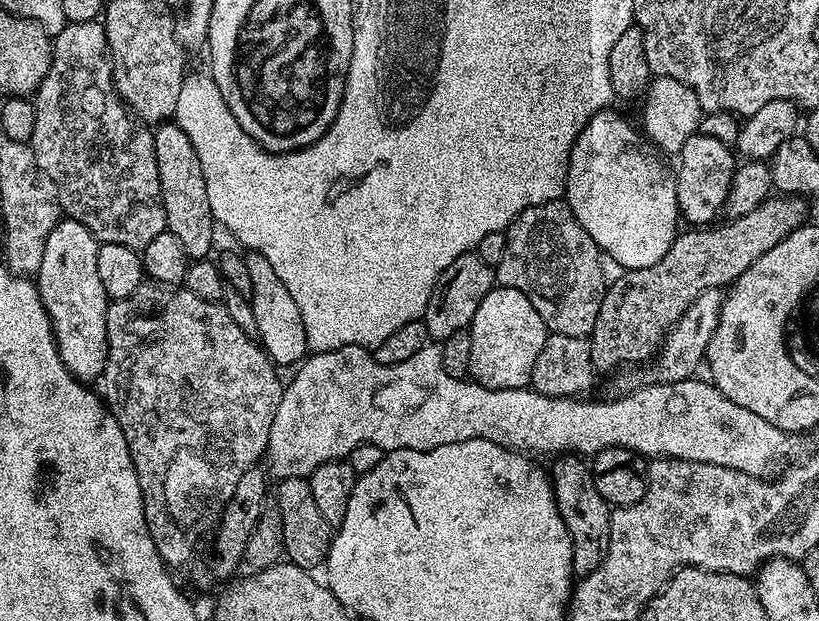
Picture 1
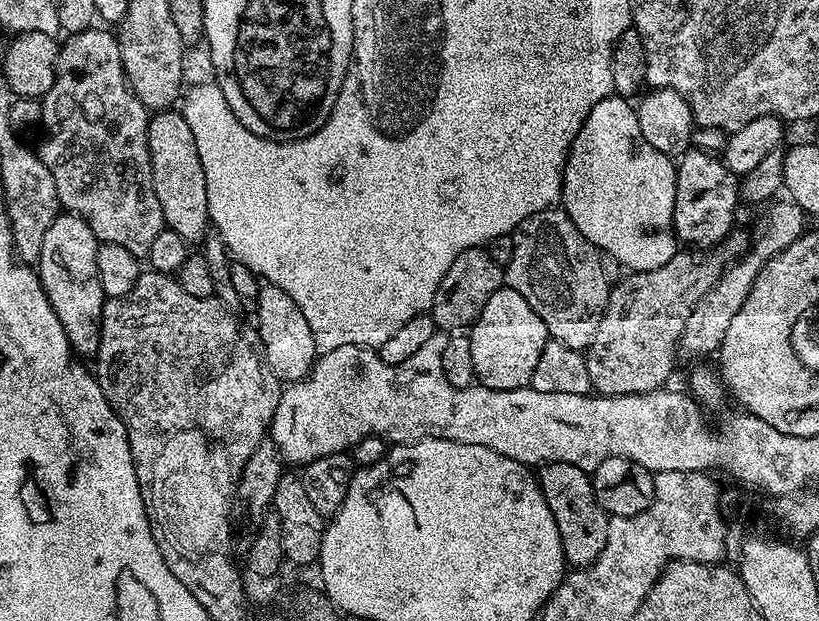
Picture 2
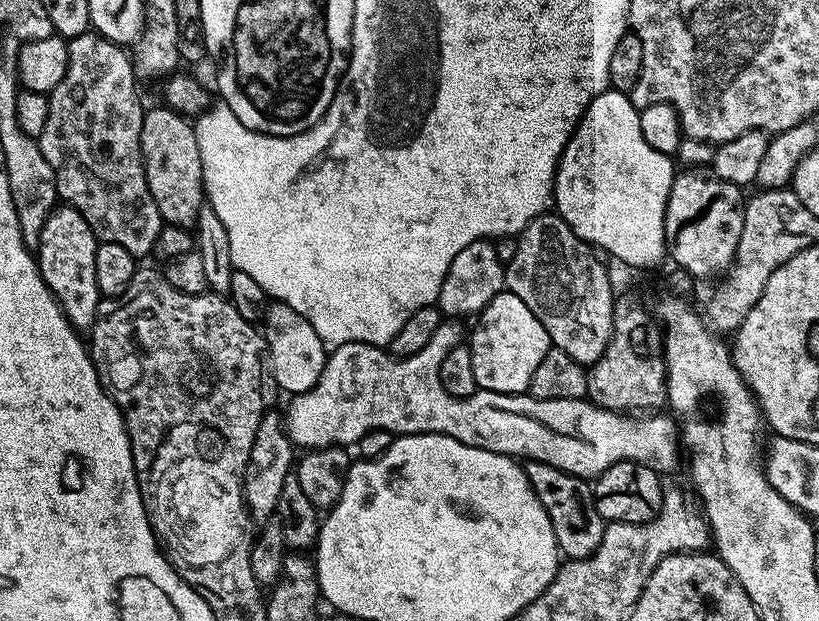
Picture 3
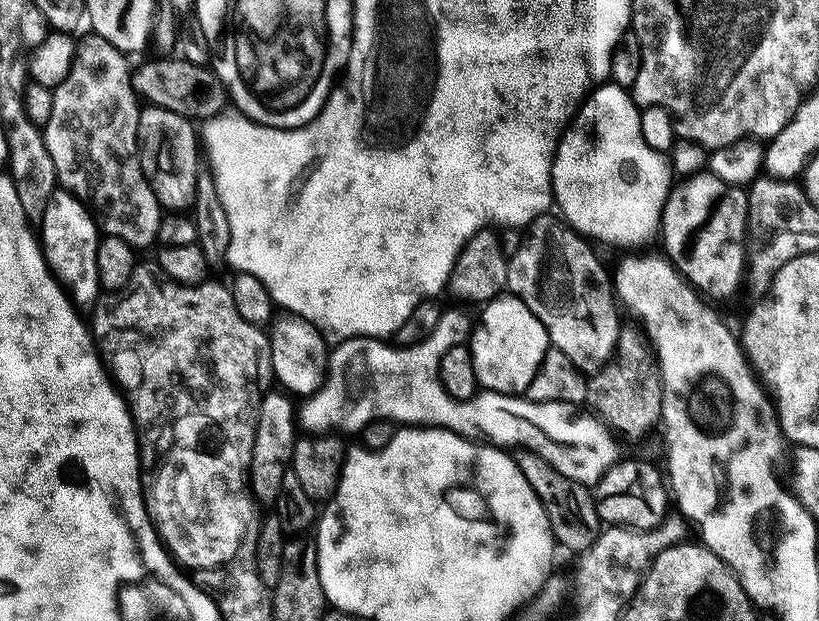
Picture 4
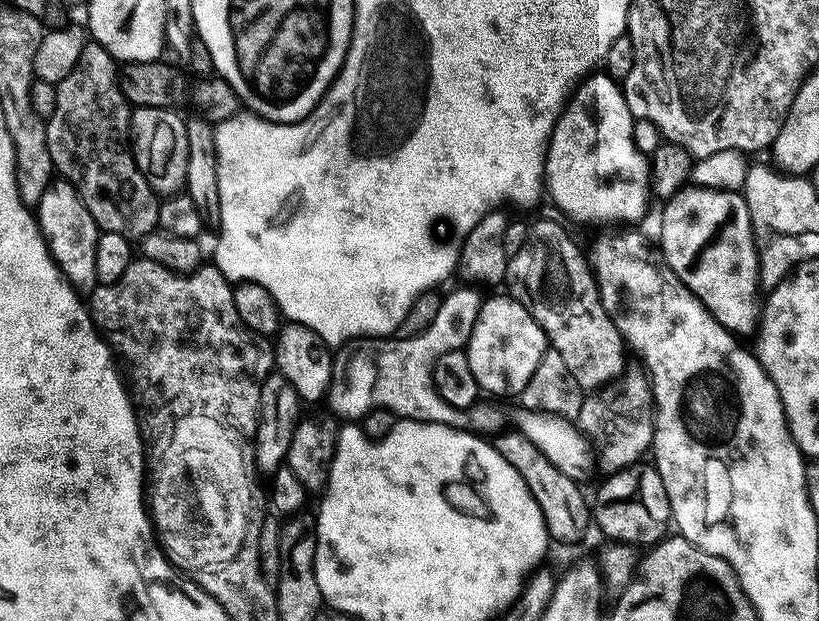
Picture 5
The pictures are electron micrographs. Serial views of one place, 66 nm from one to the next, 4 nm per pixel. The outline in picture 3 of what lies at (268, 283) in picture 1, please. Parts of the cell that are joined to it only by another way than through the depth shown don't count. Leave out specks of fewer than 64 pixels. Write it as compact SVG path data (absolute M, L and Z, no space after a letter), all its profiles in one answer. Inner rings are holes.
M279 302L269 303L262 321L264 340L268 344L268 363L277 389L287 394L299 394L310 390L318 382L324 369L326 349L322 338L314 334L314 326L290 306Z

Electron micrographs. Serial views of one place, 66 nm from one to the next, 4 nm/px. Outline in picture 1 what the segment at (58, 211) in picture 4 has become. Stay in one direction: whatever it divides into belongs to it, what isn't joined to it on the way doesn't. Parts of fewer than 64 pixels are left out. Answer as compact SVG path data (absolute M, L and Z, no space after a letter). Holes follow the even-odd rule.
M61 218L50 230L50 238L46 238L42 266L34 276L42 306L46 306L46 314L52 320L62 362L71 376L85 382L95 381L104 373L108 357L106 314L110 301L106 290L102 290L102 278L98 278L99 249L94 234L82 222Z

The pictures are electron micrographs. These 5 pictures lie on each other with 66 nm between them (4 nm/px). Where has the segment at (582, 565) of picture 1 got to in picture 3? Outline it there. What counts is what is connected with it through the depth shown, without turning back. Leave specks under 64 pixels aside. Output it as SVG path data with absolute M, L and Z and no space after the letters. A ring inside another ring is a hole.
M537 460L527 461L523 465L523 470L528 475L534 494L538 494L550 518L550 526L554 526L554 538L561 553L568 560L584 560L588 556L593 556L602 542L606 522L598 514L596 497L589 481Z

